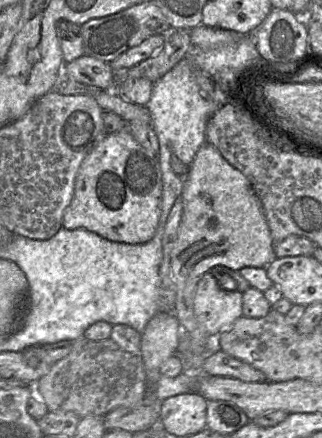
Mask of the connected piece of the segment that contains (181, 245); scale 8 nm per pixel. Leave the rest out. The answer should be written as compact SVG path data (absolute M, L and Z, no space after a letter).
M205 142L197 151L181 198L181 224L171 252L171 273L176 291L174 314L183 332L189 332L194 340L215 339L200 329L194 314L197 282L216 267L234 271L245 267L266 268L276 259L273 240L251 183L210 143Z

